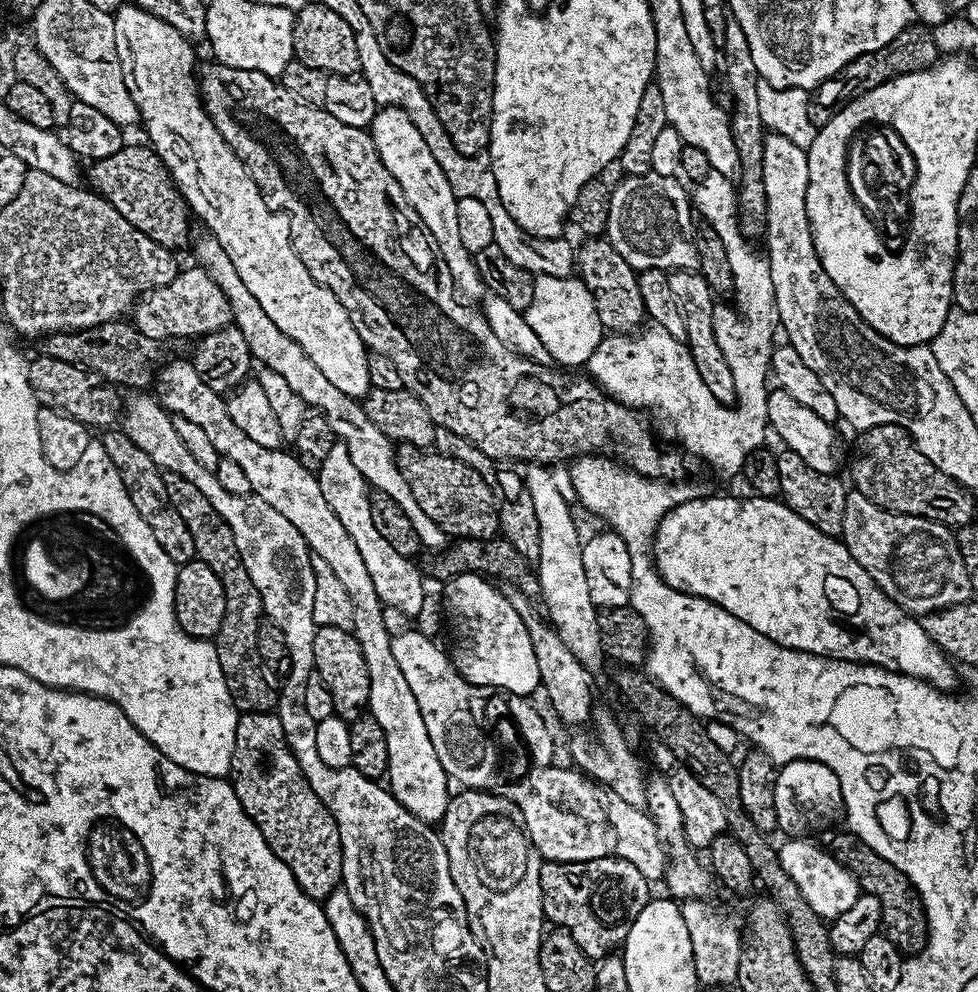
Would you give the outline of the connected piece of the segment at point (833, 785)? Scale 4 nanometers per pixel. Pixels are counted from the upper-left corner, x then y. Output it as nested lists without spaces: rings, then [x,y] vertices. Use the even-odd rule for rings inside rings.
[[[791,760],[775,773],[774,810],[776,827],[788,838],[808,838],[811,832],[820,832],[828,828],[836,819],[841,819],[844,811],[842,786],[830,770],[817,760]]]

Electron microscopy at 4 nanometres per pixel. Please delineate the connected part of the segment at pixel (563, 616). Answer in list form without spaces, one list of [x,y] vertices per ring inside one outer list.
[[[532,462],[522,472],[524,484],[533,499],[534,514],[538,518],[541,532],[541,556],[538,563],[538,575],[544,601],[548,607],[547,619],[555,628],[558,638],[589,670],[606,664],[602,638],[598,634],[597,606],[590,598],[590,586],[586,586],[586,570],[582,570],[582,535],[576,529],[573,509],[557,493],[550,471],[539,462]]]

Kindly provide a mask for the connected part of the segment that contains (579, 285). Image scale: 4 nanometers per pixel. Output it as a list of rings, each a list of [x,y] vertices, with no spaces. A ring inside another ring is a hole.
[[[575,275],[566,278],[537,276],[534,279],[534,302],[526,313],[530,330],[544,340],[553,361],[565,369],[576,368],[593,359],[598,342],[604,339],[606,330],[598,318],[594,298],[584,281]]]

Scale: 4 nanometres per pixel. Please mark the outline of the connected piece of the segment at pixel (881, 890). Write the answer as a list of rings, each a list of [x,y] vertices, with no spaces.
[[[851,834],[834,837],[830,851],[836,861],[844,865],[849,874],[859,882],[861,893],[878,898],[882,924],[890,942],[894,942],[894,946],[904,954],[923,952],[928,945],[928,919],[924,913],[924,905],[914,895],[914,889],[902,870],[898,870],[896,865],[870,850],[858,837]]]

